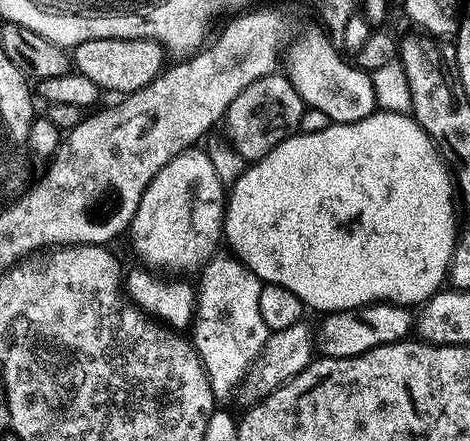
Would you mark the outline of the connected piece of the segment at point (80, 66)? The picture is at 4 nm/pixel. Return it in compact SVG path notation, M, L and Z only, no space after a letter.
M96 38L96 42L80 42L72 49L72 68L79 76L96 82L103 92L129 94L148 86L163 71L161 47L148 40L121 40L120 38Z

